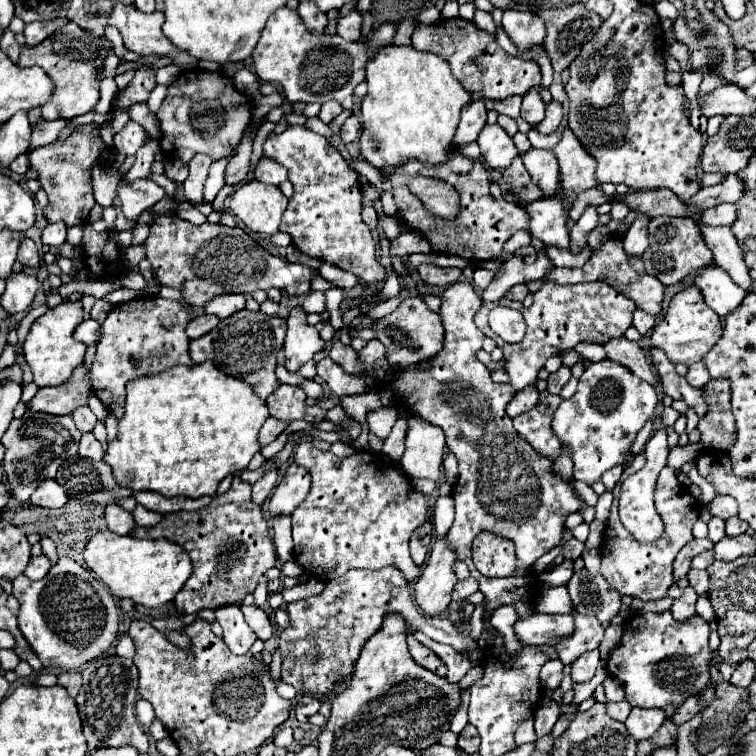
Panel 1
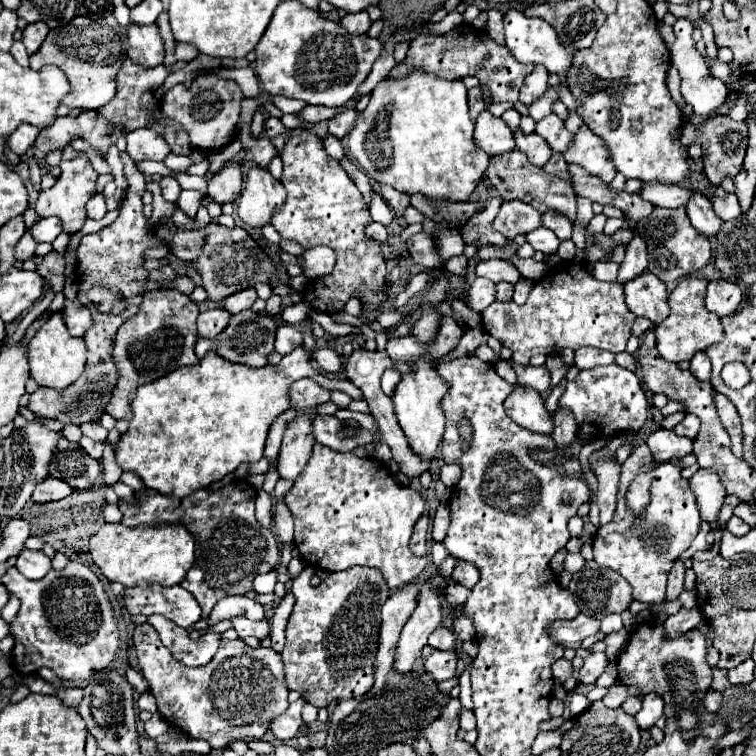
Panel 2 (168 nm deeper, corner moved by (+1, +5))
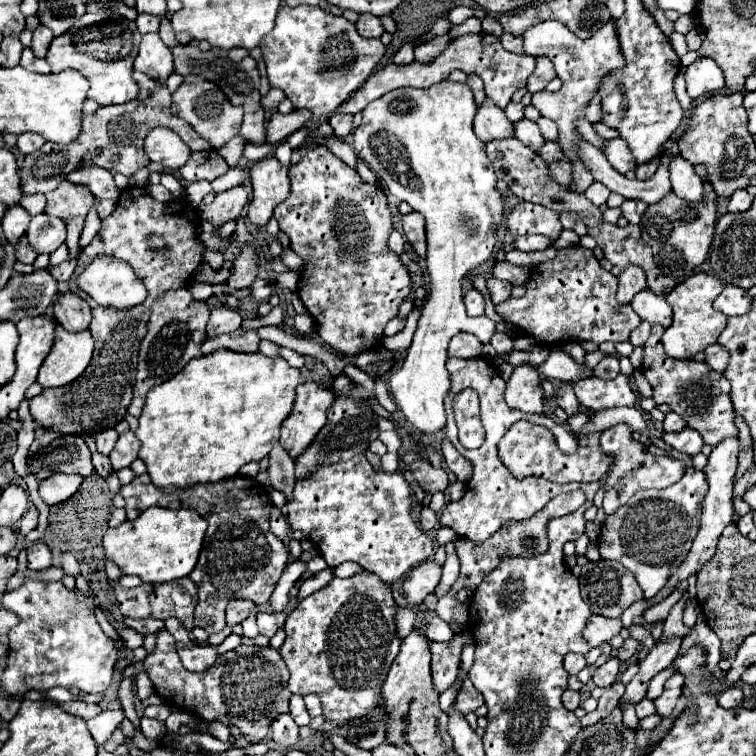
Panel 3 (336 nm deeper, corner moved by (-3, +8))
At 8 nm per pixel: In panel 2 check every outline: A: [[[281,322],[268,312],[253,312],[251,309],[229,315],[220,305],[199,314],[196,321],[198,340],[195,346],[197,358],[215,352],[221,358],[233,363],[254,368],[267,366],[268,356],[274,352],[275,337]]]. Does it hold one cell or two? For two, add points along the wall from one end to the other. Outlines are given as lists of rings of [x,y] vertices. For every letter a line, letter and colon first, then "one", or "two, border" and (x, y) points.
A: two, border (232, 315), (227, 324), (214, 337), (198, 337)

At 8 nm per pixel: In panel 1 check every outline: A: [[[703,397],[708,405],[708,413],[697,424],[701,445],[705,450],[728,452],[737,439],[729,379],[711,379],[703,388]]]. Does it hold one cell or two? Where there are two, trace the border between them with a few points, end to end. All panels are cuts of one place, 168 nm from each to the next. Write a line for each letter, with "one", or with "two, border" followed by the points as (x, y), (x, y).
A: one

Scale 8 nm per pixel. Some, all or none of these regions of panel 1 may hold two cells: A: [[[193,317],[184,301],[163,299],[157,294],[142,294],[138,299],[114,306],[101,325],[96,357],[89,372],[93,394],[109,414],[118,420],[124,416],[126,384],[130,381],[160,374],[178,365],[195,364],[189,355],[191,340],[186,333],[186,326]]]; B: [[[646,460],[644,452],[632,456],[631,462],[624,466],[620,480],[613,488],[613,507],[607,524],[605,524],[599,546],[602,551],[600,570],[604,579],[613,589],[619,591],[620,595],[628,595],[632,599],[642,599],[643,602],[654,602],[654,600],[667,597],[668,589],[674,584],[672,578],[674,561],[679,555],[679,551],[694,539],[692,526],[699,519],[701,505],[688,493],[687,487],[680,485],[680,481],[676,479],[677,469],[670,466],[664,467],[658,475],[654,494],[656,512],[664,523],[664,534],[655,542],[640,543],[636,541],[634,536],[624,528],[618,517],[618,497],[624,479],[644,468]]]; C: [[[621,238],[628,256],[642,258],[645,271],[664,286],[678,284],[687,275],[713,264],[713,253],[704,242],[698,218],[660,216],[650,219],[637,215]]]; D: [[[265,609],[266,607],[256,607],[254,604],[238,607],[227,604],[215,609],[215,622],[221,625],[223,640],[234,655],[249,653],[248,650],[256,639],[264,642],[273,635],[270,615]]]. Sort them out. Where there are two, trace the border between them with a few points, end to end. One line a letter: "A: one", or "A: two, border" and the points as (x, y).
A: one
B: one
C: two, border (651, 219), (647, 224), (648, 245), (641, 255), (642, 257)
D: two, border (240, 606), (239, 609), (245, 622), (258, 638)

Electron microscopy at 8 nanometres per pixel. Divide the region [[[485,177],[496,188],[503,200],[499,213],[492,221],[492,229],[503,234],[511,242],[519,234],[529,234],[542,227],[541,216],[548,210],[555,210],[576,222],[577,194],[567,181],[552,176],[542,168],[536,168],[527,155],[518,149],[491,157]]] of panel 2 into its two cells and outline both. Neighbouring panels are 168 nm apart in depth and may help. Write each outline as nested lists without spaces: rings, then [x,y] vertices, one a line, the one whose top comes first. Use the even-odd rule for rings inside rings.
[[[518,149],[491,157],[485,177],[490,185],[496,188],[503,201],[520,200],[533,206],[542,215],[548,210],[555,210],[567,216],[572,223],[576,222],[577,194],[567,181],[552,176],[542,168],[536,168],[527,159],[527,155]]]
[[[520,200],[503,201],[499,213],[492,221],[492,229],[511,242],[519,234],[529,234],[542,227],[541,214],[533,206]]]

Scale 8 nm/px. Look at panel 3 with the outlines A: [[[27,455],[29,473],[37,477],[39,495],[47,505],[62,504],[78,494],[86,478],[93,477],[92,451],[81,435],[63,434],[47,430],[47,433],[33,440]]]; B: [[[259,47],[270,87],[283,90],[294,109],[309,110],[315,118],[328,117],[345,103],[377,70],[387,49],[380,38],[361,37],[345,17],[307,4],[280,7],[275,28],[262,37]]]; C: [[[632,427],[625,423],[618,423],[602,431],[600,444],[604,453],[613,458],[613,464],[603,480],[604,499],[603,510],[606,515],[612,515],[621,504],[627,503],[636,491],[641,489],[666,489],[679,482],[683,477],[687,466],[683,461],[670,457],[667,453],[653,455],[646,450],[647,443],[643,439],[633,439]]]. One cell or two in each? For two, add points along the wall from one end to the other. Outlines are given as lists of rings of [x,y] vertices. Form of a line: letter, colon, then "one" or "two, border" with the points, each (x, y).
A: two, border (85, 478), (77, 472), (59, 472), (39, 482)
B: one
C: one

